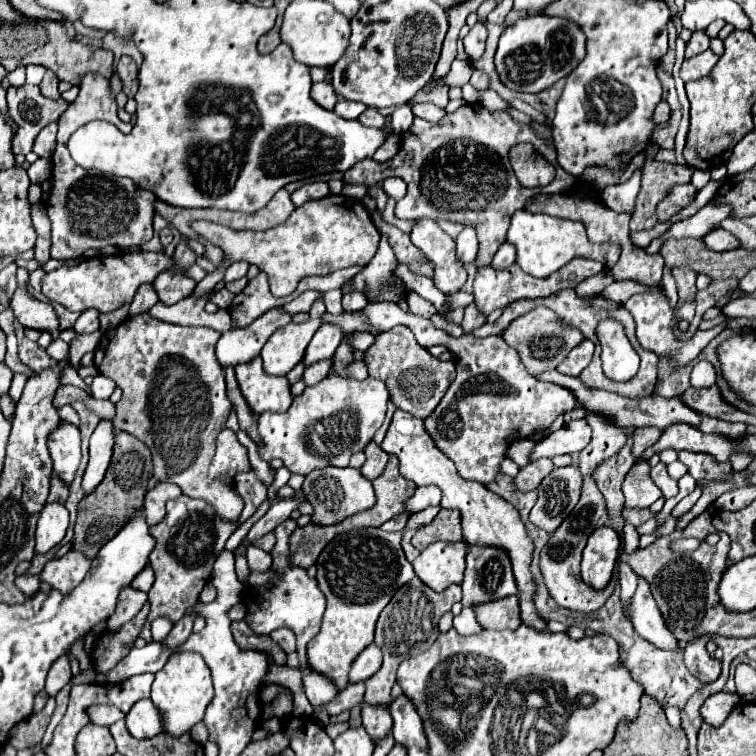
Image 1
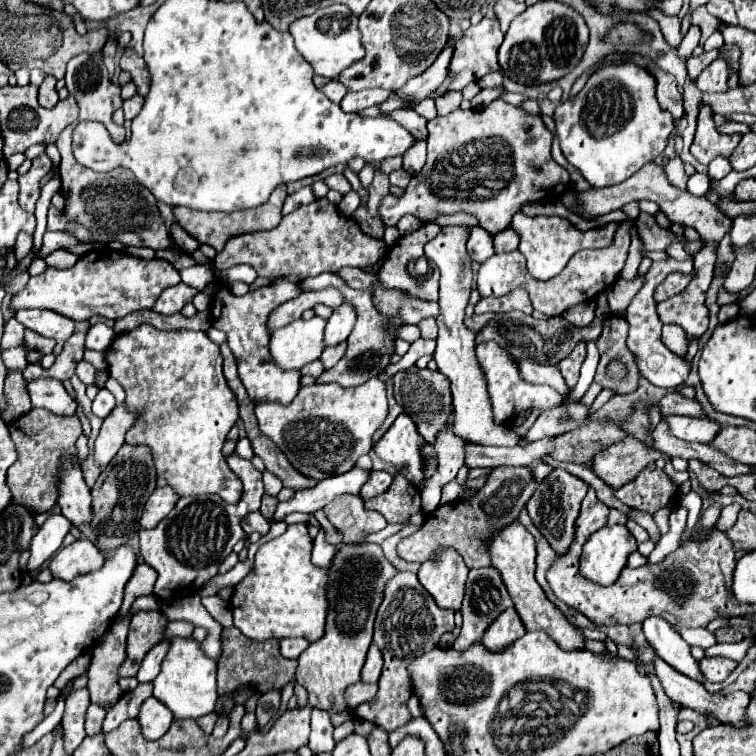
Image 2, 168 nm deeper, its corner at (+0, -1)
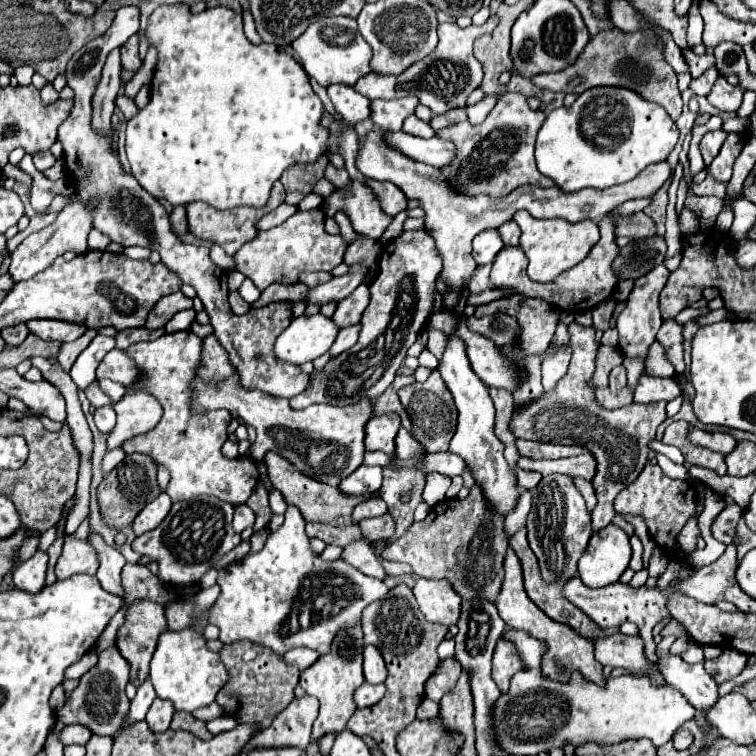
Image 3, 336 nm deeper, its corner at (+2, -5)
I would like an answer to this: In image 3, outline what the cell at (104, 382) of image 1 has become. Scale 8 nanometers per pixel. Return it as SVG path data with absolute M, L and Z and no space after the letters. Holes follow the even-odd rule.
M111 404L109 406L101 406L101 408L95 410L95 424L97 424L97 428L101 432L109 434L109 430L115 426L115 410L113 410Z

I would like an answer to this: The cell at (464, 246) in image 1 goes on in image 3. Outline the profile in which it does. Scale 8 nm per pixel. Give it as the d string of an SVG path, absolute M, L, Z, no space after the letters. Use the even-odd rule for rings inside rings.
M497 230L479 232L473 238L473 258L477 264L491 264L501 248L503 248L503 242Z

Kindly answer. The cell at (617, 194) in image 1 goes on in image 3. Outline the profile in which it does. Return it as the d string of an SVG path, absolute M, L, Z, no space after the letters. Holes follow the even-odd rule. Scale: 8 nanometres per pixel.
M519 210L515 212L513 220L521 228L521 248L529 260L527 274L535 282L551 282L561 272L573 268L577 262L581 262L589 250L599 242L599 226L591 220L569 224L567 220L537 220L529 212Z

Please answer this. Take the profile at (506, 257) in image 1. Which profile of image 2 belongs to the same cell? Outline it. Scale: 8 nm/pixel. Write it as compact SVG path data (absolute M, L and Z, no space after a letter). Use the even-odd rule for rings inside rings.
M511 226L505 228L505 230L501 230L495 236L495 252L497 254L501 254L501 252L513 252L513 250L517 250L517 246L519 246L519 236L515 234L515 230L511 230Z

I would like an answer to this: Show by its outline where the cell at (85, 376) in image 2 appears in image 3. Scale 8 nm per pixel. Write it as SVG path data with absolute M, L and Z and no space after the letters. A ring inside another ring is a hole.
M97 380L91 382L91 384L85 388L85 396L89 398L89 402L91 402L95 408L105 406L105 404L111 404L111 400L107 398L107 394L99 388L99 382L97 382Z

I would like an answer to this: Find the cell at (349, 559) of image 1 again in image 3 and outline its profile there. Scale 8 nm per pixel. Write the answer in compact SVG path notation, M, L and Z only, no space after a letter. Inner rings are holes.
M357 622L351 628L339 630L339 634L331 642L331 650L321 656L313 666L301 672L299 686L309 694L315 696L321 702L319 716L313 724L313 736L321 738L327 732L341 732L351 718L351 714L357 710L353 702L353 692L365 682L363 678L363 630L361 622Z

